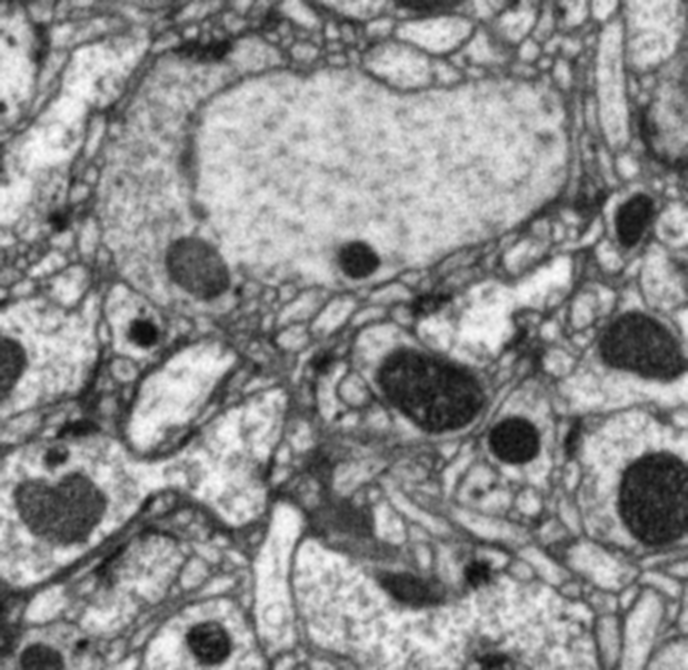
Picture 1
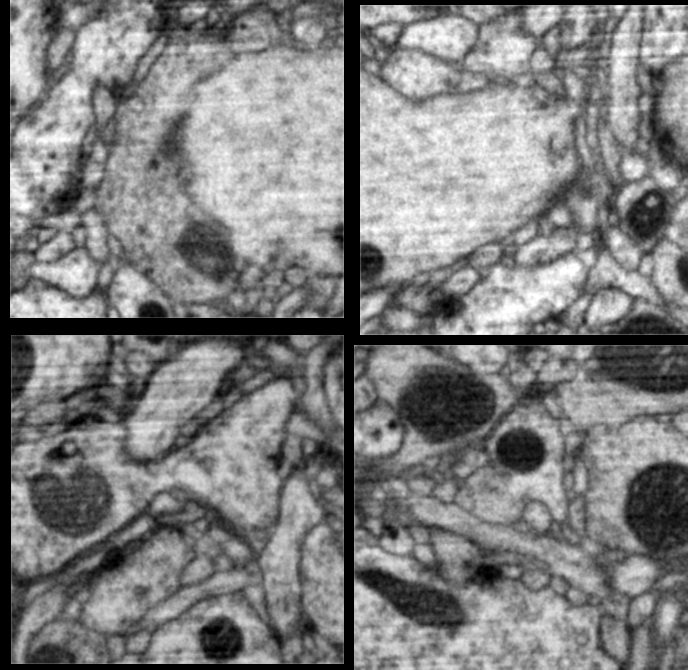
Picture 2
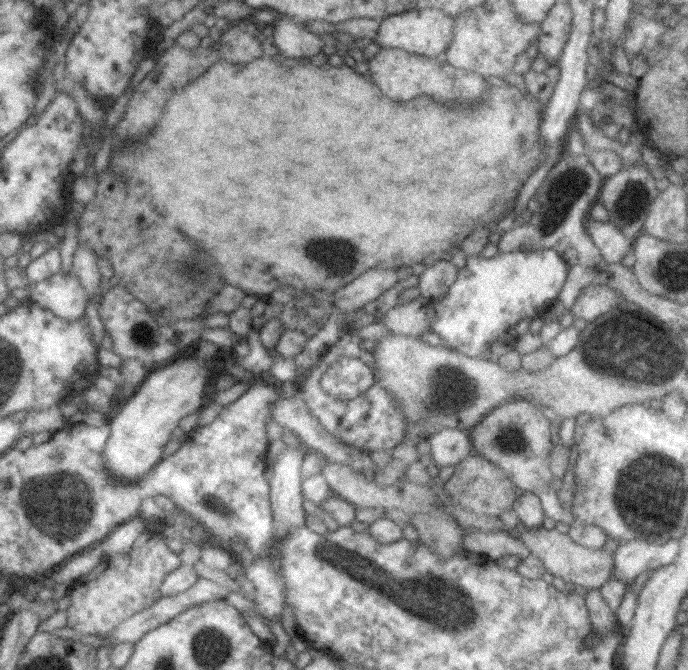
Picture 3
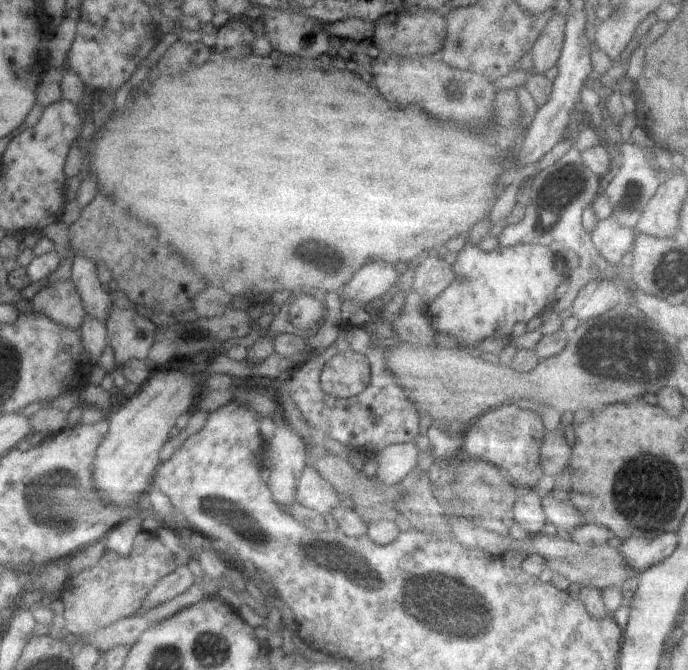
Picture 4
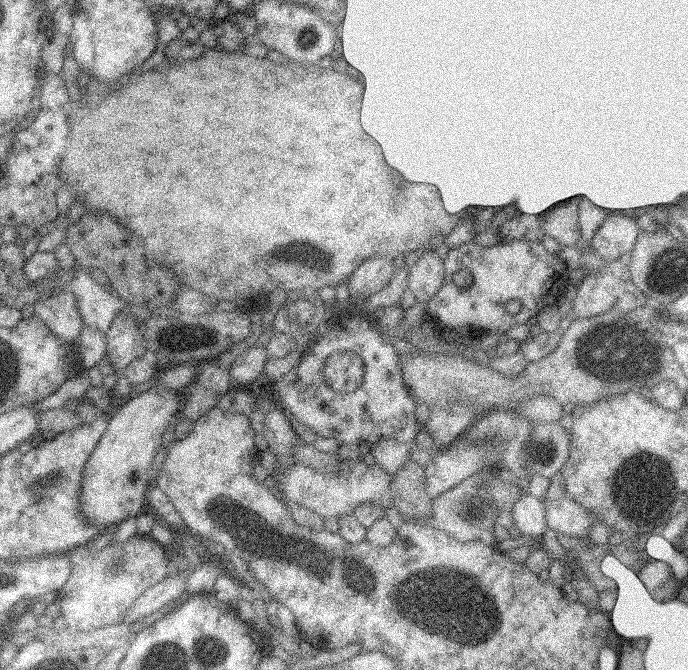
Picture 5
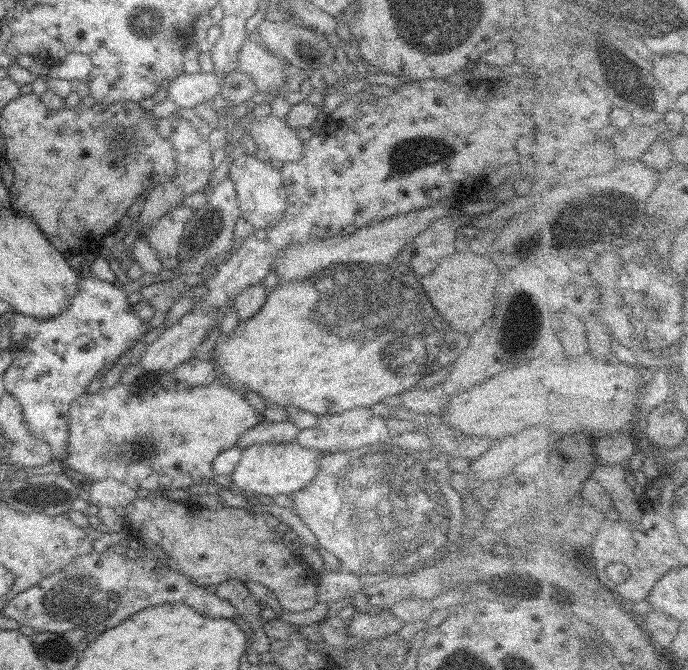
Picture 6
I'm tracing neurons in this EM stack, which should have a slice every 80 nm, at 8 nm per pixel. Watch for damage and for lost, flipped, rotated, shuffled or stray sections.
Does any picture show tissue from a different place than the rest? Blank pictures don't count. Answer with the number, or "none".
6

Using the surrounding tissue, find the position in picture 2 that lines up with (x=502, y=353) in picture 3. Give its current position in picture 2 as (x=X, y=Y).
(x=511, y=363)

